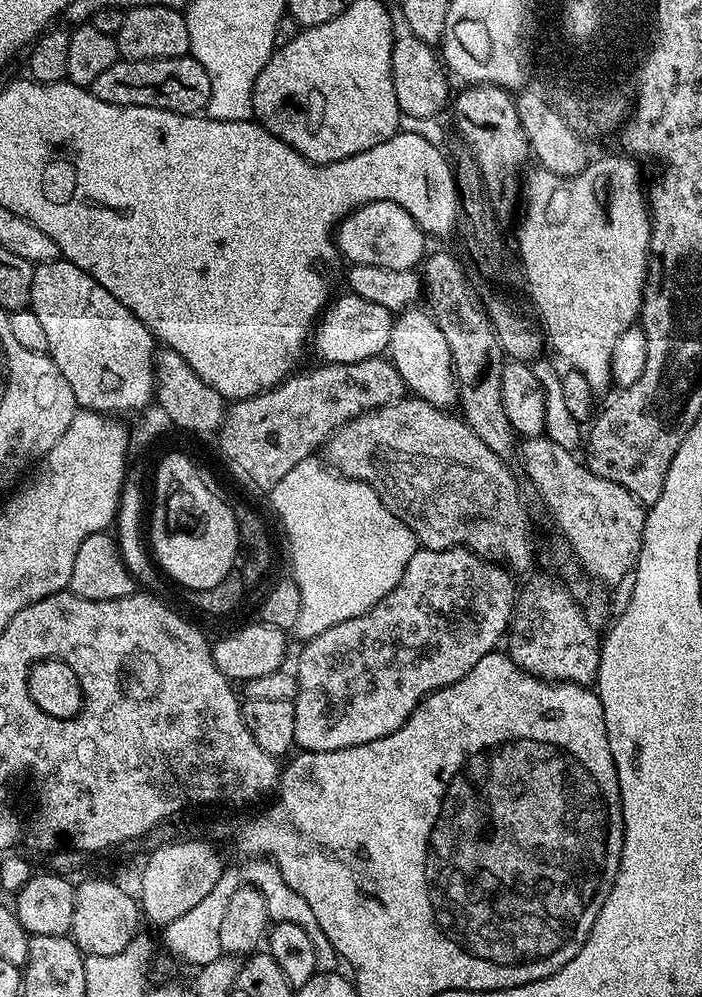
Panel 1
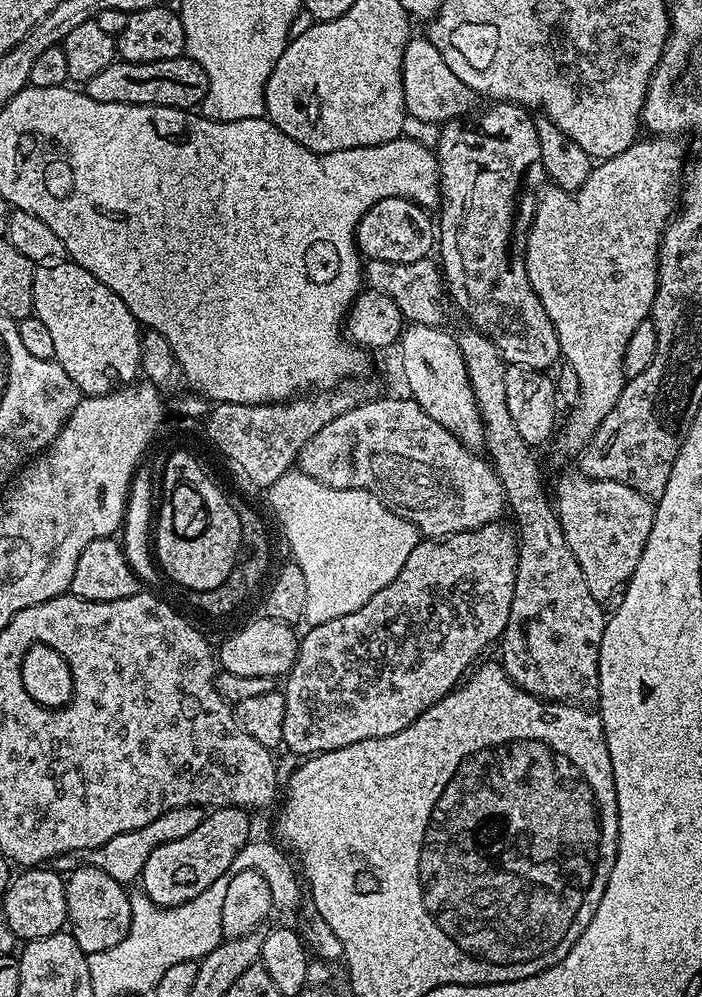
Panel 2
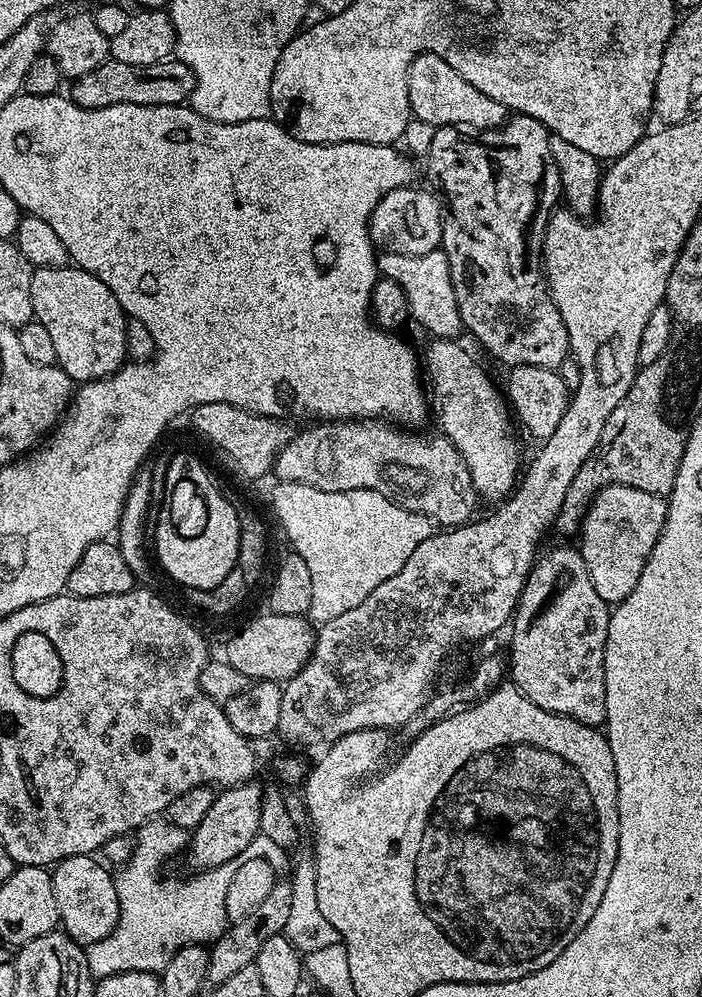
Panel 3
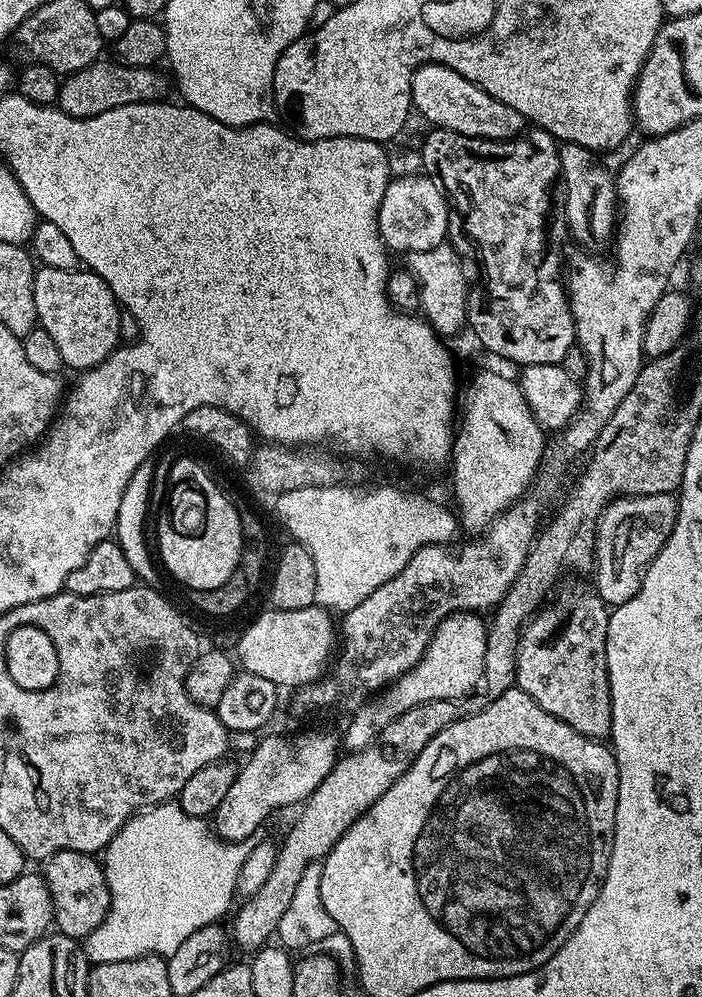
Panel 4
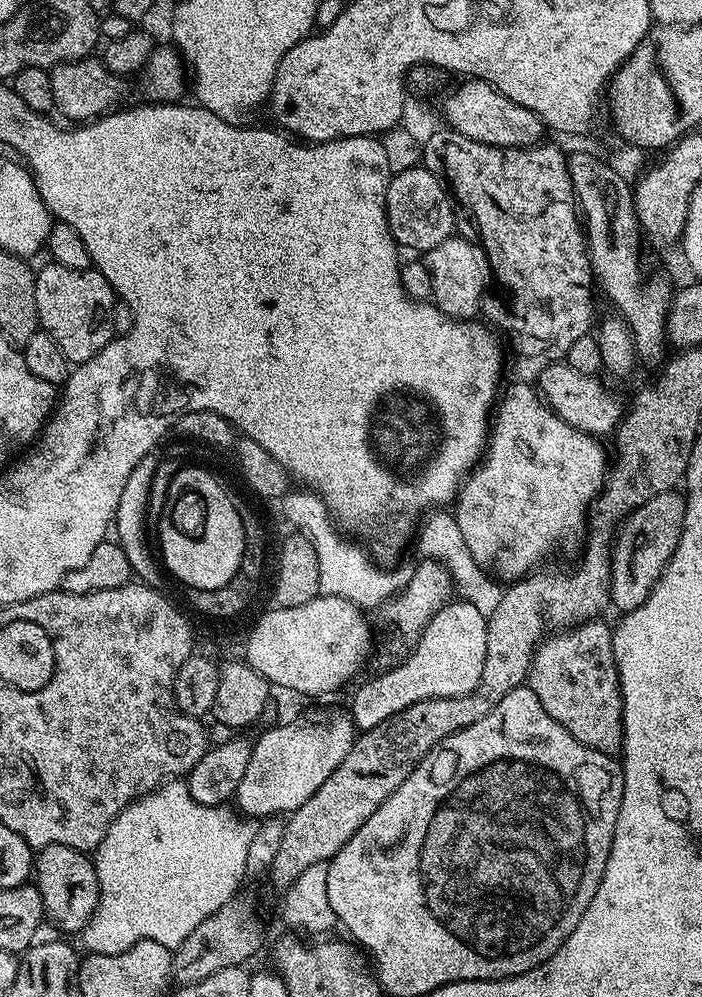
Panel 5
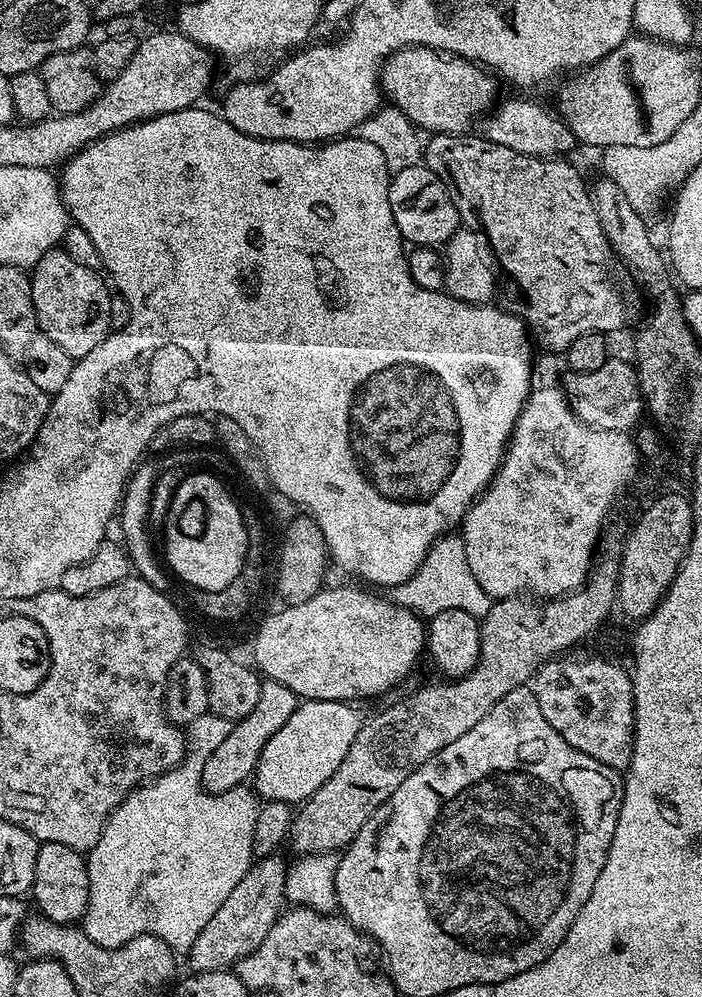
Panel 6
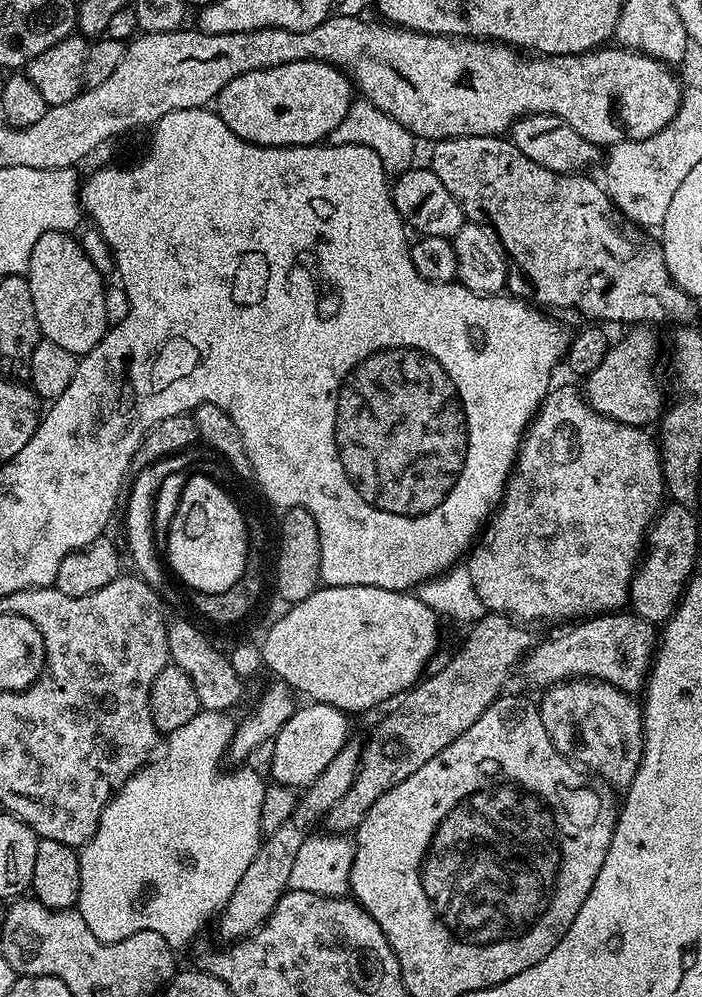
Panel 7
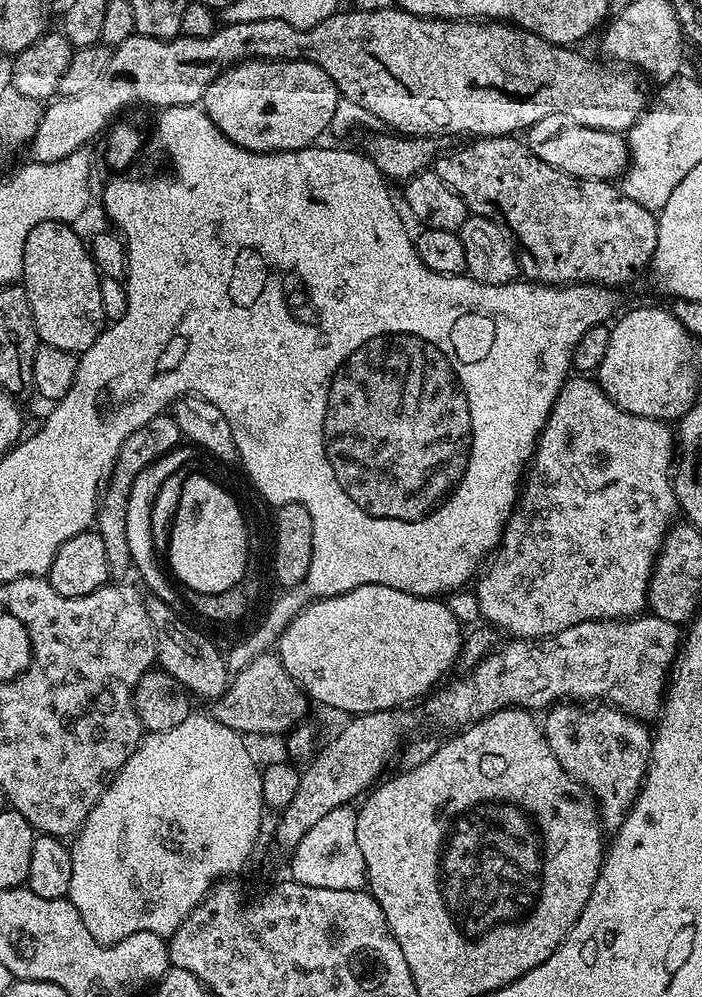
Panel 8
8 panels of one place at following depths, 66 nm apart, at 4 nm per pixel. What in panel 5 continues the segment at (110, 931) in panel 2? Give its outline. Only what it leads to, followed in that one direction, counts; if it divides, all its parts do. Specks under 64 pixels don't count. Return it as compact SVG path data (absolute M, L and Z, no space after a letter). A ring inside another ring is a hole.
M61 844L41 848L34 856L34 883L38 894L42 894L45 921L60 932L83 933L98 906L98 874L93 857Z

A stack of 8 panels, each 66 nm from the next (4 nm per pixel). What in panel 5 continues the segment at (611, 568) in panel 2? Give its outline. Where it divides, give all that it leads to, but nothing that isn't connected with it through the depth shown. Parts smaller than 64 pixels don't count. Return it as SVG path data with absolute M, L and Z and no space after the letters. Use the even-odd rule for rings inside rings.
M673 490L650 498L650 502L638 506L638 510L624 517L616 533L616 539L612 541L612 585L610 586L612 598L610 604L613 609L617 608L617 613L633 612L642 602L646 602L646 598L652 592L652 587L658 582L658 578L670 562L678 546L678 538L682 538L686 518L684 501L685 497L679 491Z

